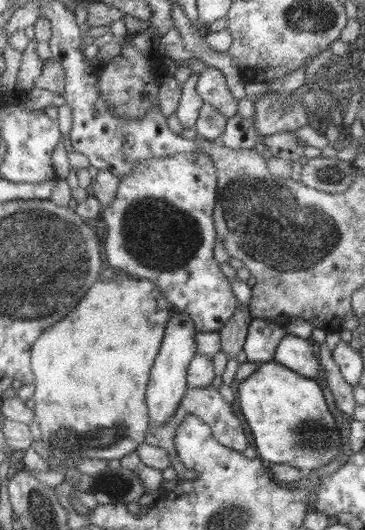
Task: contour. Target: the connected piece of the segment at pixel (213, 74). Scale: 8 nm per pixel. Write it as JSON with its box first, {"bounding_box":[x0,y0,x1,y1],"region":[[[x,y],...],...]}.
{"bounding_box":[196,67,238,119],"region":[[[206,67],[202,72],[200,71],[196,81],[196,92],[203,102],[207,102],[227,119],[236,114],[238,99],[230,94],[220,69]]]}

